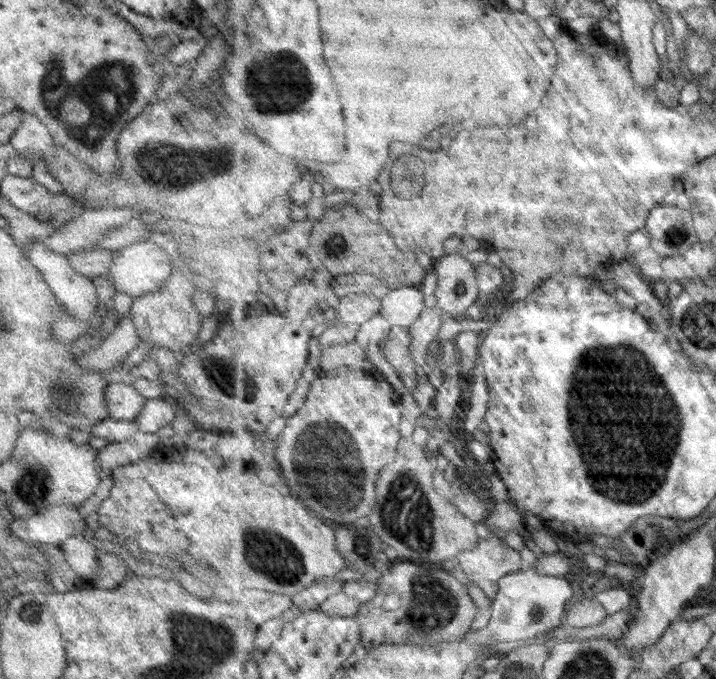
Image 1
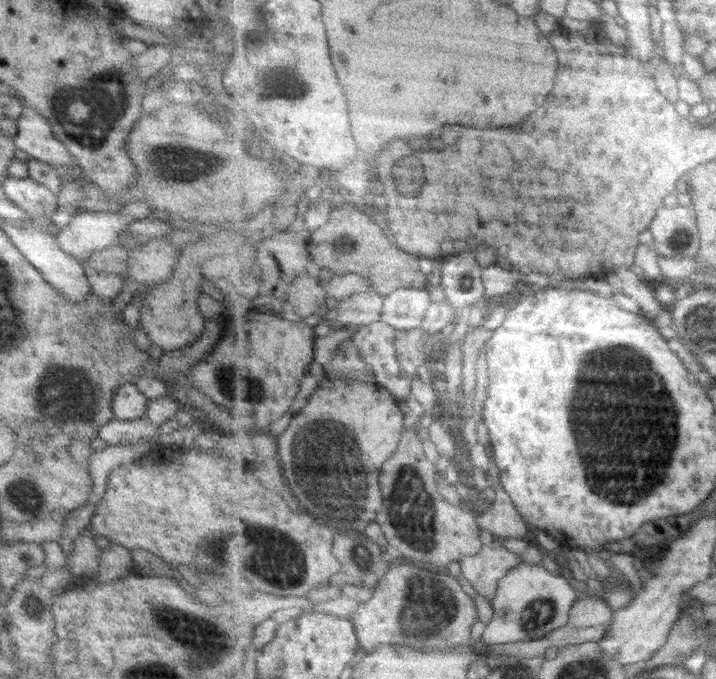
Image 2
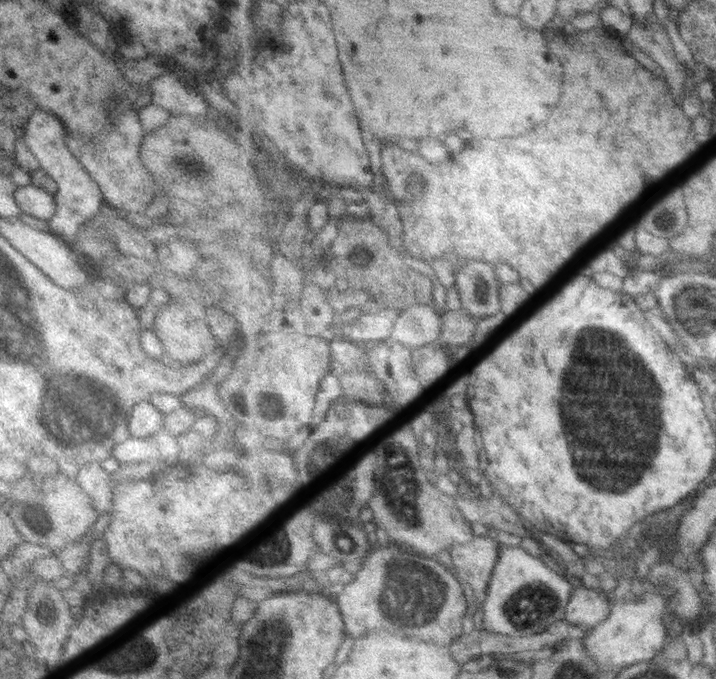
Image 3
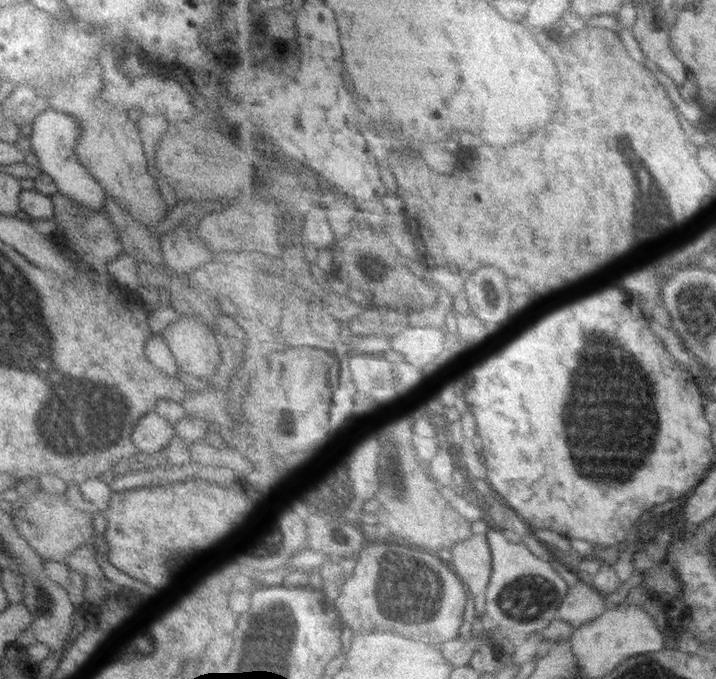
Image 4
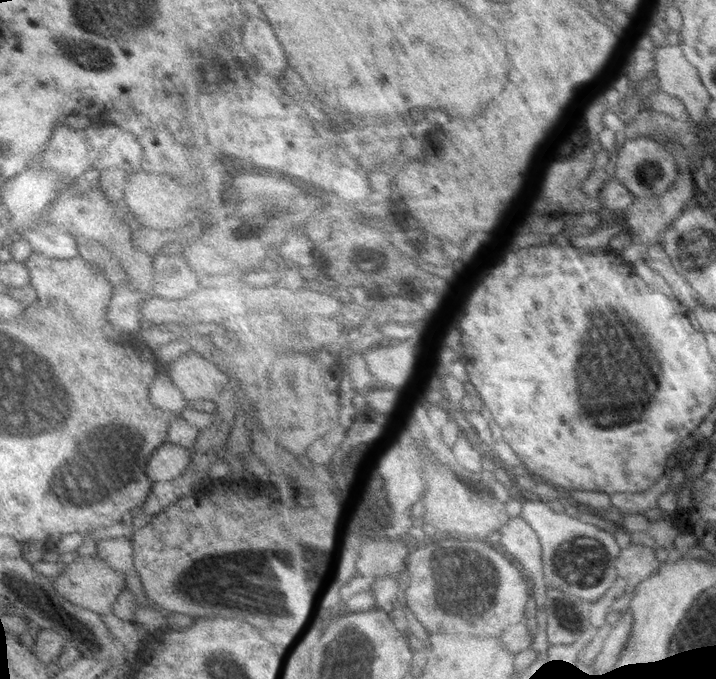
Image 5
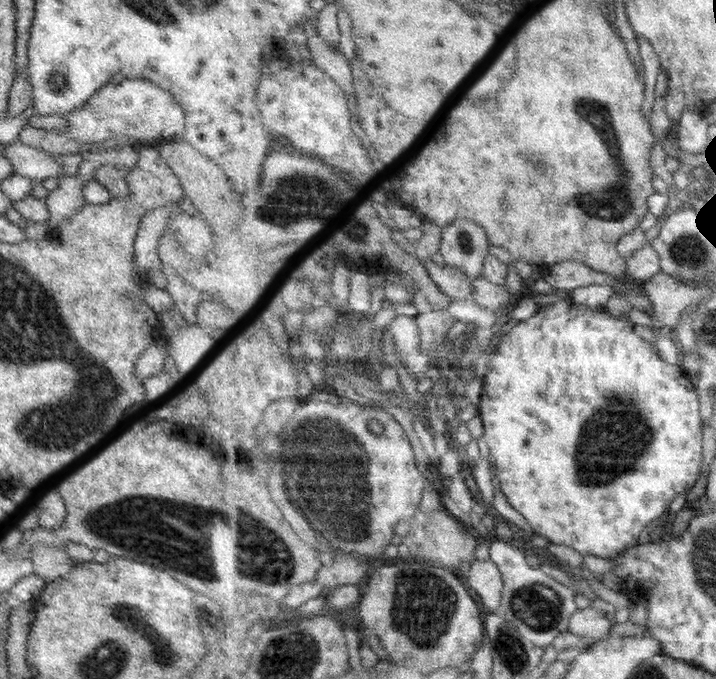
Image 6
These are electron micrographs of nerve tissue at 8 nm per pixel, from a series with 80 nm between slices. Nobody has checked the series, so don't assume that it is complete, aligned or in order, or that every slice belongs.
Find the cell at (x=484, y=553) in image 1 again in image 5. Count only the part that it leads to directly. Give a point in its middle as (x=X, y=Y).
(x=522, y=542)

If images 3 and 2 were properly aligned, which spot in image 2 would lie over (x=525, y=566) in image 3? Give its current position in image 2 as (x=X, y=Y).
(x=533, y=576)

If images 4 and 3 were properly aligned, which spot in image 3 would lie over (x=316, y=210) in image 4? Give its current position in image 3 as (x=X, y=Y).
(x=313, y=206)

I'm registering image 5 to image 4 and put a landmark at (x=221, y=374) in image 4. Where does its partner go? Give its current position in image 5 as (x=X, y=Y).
(x=225, y=390)

